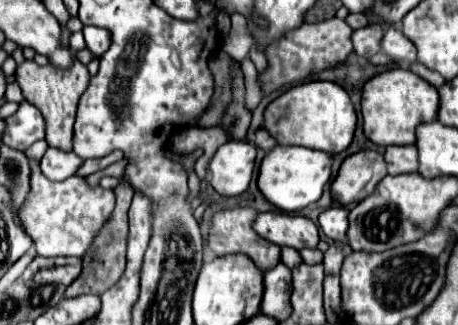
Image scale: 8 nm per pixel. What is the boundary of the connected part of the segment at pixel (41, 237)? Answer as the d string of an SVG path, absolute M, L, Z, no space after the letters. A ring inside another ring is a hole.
M30 160L32 178L30 178L30 200L22 208L22 222L26 224L32 242L40 256L78 256L82 258L102 226L108 222L116 196L112 190L88 188L84 180L64 180L52 182L42 172L36 160Z

